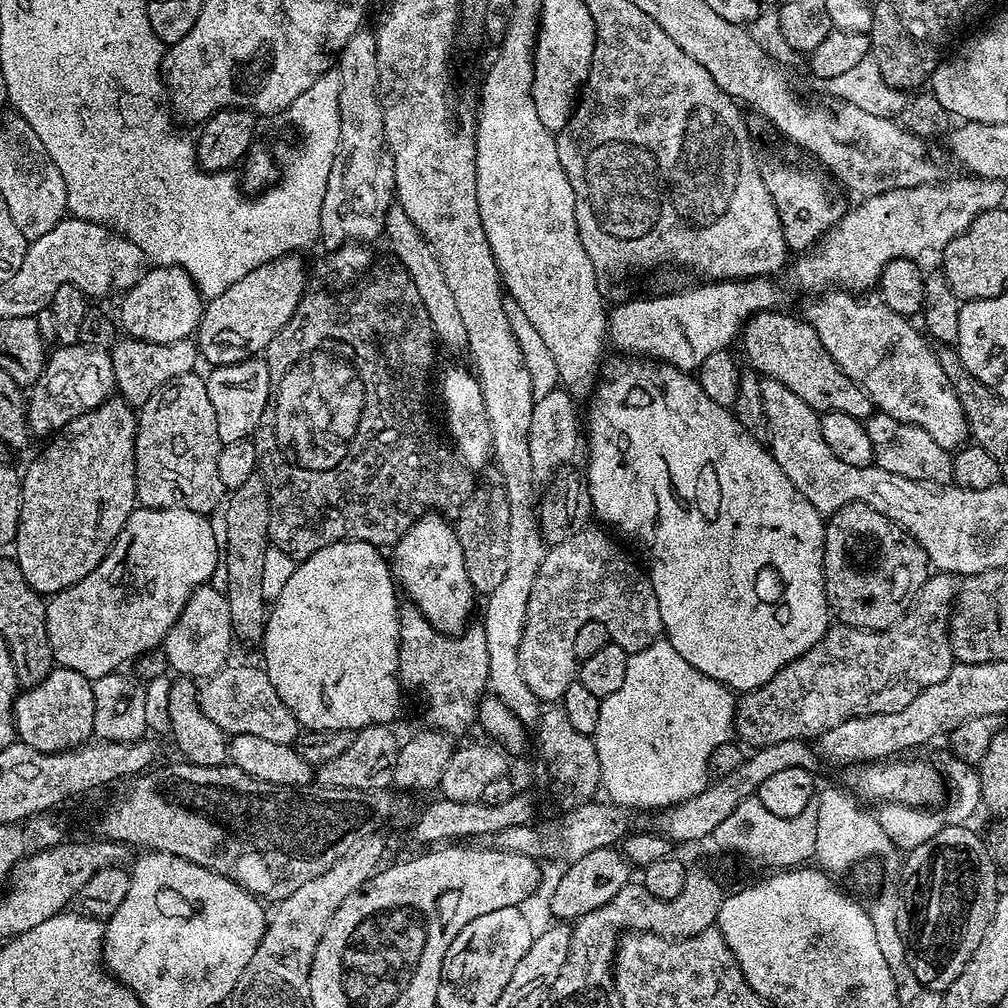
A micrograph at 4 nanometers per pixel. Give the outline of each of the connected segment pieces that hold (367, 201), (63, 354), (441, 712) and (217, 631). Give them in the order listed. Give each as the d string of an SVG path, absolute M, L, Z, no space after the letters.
M361 30L346 42L338 57L340 78L340 137L338 150L334 154L334 166L330 166L330 178L326 182L326 198L322 198L322 218L319 239L324 240L328 250L335 250L353 242L372 242L381 239L386 222L386 214L394 206L396 179L394 178L394 158L386 138L386 126L382 122L380 105L380 79L378 78L378 50L375 31Z
M81 342L59 345L54 350L44 363L43 373L31 385L26 400L28 428L33 437L55 435L74 418L96 409L115 391L113 360L107 349Z
M404 602L398 608L400 614L400 645L396 671L405 689L413 688L424 699L424 720L429 729L457 734L464 732L478 720L480 701L488 688L488 659L486 658L486 630L483 623L472 622L459 636L447 636L434 630L413 604Z
M206 583L201 588L196 588L194 594L190 594L178 622L174 622L174 626L170 626L170 634L166 634L164 639L162 651L167 667L171 671L173 668L177 677L207 678L218 674L229 663L228 655L232 652L232 644L234 645L230 602L219 587L212 587L211 583Z

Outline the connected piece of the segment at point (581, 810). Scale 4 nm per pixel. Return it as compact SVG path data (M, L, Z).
M589 802L578 804L567 809L565 816L557 820L548 820L535 828L535 823L529 822L522 826L510 826L506 830L498 830L490 838L491 847L498 848L502 852L510 854L522 854L544 860L564 860L571 862L590 854L590 850L602 850L619 845L625 836L629 835L629 813L619 804L603 802L596 804Z

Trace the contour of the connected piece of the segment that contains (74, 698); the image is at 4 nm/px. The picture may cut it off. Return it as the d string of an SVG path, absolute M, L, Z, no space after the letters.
M53 667L42 682L25 687L17 695L16 703L12 706L12 713L16 719L16 735L19 743L30 746L39 752L67 752L69 748L79 748L87 744L94 736L94 690L92 681L82 674L69 668Z

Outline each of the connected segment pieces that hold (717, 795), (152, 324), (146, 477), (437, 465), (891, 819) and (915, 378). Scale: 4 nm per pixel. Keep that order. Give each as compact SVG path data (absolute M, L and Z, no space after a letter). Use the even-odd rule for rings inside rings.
M791 740L790 742L778 742L774 746L755 749L734 774L726 774L726 778L712 780L707 788L700 794L694 794L692 798L686 798L666 807L659 813L659 831L673 842L679 840L705 840L707 841L714 830L724 819L734 814L734 806L742 802L748 796L755 796L756 792L770 778L770 774L778 774L778 770L790 770L791 768L815 769L818 752L815 747L811 748L808 740Z
M152 266L133 288L123 293L118 324L129 337L146 342L187 340L199 329L205 301L185 268Z
M190 371L166 382L166 386L159 388L145 404L139 405L136 418L136 499L139 507L181 508L212 514L225 499L226 489L218 474L222 447L218 438L218 421L214 418L210 394L206 394L206 379L203 375L196 375L195 371Z
M393 266L389 272L376 271L369 271L363 278L341 287L344 288L341 292L305 291L290 322L286 322L286 326L278 330L266 349L272 379L271 412L265 415L257 428L254 443L259 460L258 468L264 477L270 498L268 539L271 547L282 550L282 554L297 562L310 558L310 554L322 550L322 546L330 546L343 540L361 540L367 544L375 544L381 550L387 549L400 541L402 534L406 534L406 530L414 526L419 516L427 516L433 510L440 514L459 512L460 507L471 498L478 487L477 481L472 481L473 473L463 463L455 459L448 460L446 449L431 448L428 445L432 440L432 424L424 413L424 399L428 396L428 379L432 376L432 367L436 364L438 341L426 314L426 306L422 306L422 298L418 298L418 290L410 274L404 272L403 268Z
M945 755L946 758L940 762L940 770L948 789L948 799L941 806L933 808L912 808L907 804L889 804L883 805L877 811L879 826L885 831L891 844L897 848L897 851L910 853L918 846L924 845L938 834L946 825L967 825L974 812L980 804L980 798L984 796L984 789L981 786L979 771L968 763L962 762L956 756Z
M829 290L809 300L803 319L822 338L826 354L859 384L879 411L926 430L943 448L959 450L969 443L968 419L942 370L937 349L909 317L894 314L879 294Z

